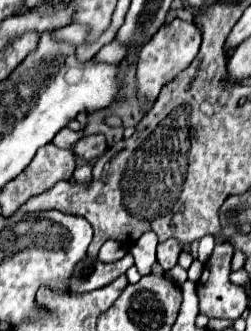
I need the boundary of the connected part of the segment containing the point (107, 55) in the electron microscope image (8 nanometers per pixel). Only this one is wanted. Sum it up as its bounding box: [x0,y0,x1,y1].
[94,40,130,64]

